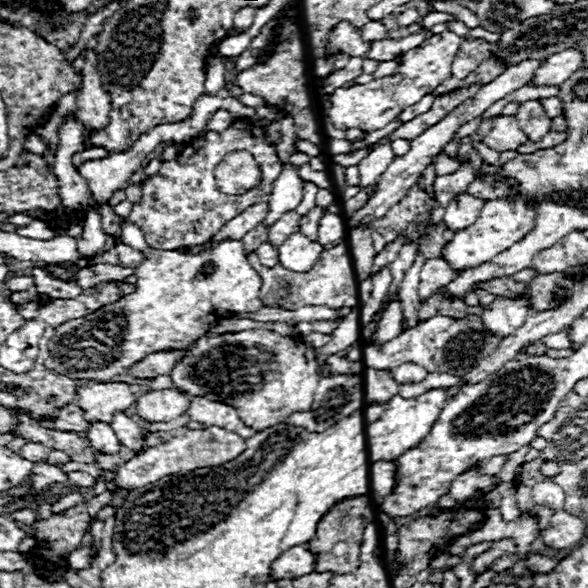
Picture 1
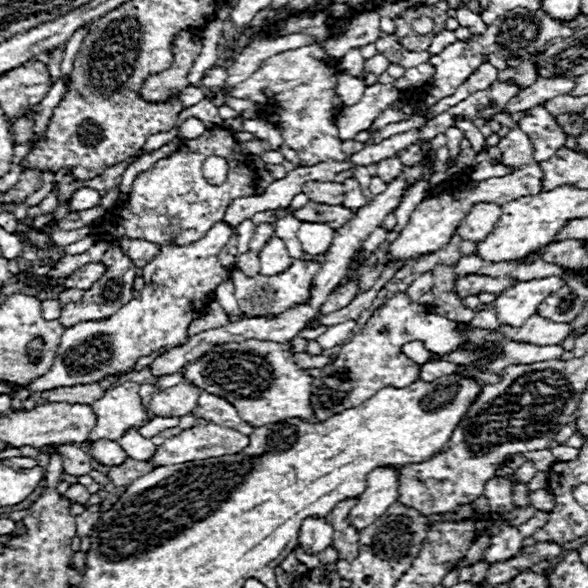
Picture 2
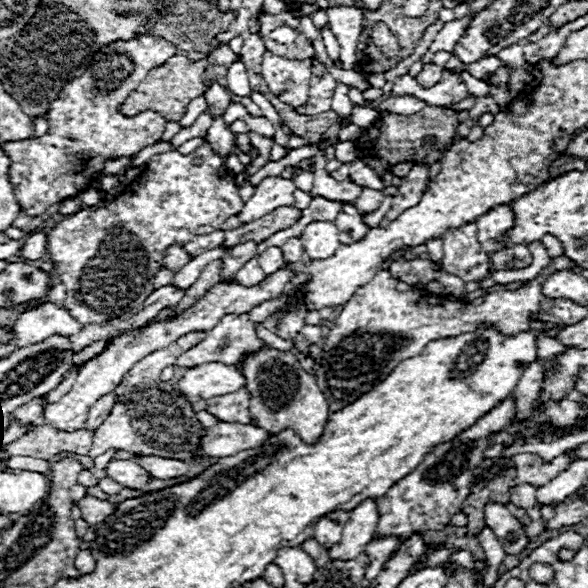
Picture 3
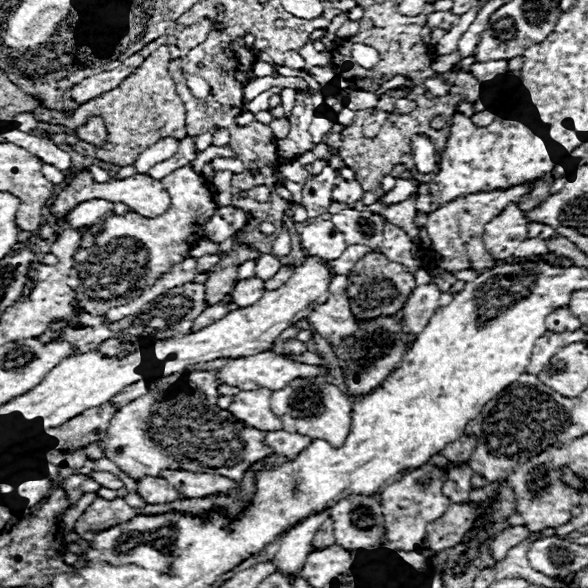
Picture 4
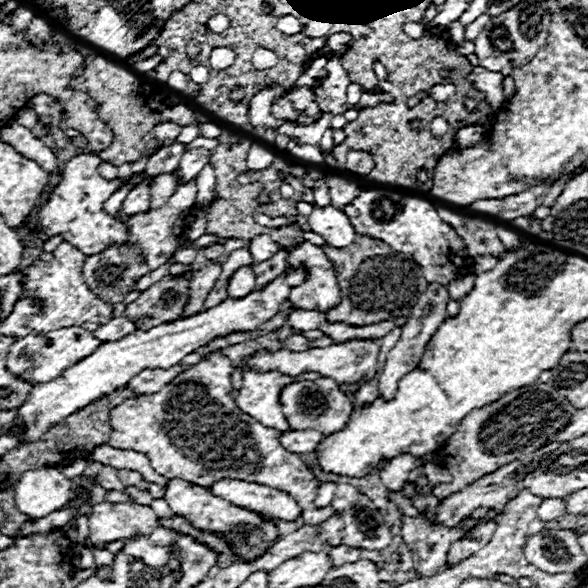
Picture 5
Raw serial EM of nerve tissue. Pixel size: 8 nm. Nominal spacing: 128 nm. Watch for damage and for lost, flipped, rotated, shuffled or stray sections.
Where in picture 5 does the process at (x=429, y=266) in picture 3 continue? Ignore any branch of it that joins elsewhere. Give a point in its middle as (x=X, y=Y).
(x=376, y=283)

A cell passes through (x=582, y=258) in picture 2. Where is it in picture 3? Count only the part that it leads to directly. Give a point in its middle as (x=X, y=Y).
(x=555, y=249)

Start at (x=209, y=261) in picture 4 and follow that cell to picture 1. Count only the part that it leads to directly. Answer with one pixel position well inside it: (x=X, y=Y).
(x=120, y=256)

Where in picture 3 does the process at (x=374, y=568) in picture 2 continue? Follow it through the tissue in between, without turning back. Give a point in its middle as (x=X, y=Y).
(x=380, y=550)

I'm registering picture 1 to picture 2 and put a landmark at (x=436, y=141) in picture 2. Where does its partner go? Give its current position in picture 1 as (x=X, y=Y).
(x=420, y=134)

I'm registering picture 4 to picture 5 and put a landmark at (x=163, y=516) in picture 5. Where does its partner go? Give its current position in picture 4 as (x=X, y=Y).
(x=154, y=520)

